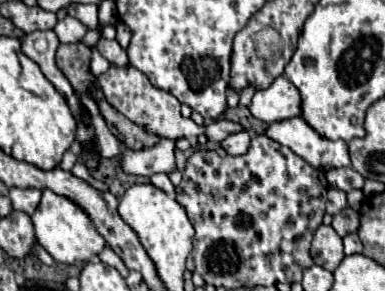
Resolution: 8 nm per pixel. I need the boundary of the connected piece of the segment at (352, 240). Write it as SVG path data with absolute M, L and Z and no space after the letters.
M353 232L353 234L347 234L345 238L343 238L343 244L345 244L345 254L349 256L349 254L361 254L361 250L363 250L363 244L361 244L361 240L359 240L359 236Z

